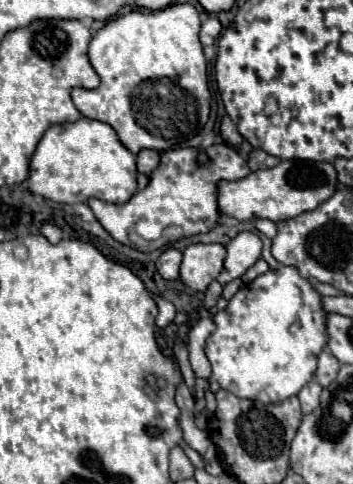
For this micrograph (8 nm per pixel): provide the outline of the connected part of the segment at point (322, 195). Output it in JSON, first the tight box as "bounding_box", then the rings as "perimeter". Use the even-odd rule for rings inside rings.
{"bounding_box":[219,161,337,223],"perimeter":[[[281,161],[271,169],[259,169],[237,181],[219,183],[219,209],[235,219],[271,219],[275,223],[293,219],[315,209],[337,191],[337,171],[333,163]]]}

